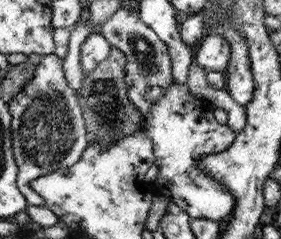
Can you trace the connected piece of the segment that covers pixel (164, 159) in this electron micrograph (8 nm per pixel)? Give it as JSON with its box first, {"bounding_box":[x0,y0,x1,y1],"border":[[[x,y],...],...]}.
{"bounding_box":[143,83,237,222],"border":[[[171,83],[167,94],[163,95],[157,104],[154,104],[153,109],[150,114],[145,115],[143,122],[151,140],[154,141],[154,155],[157,157],[154,164],[159,168],[159,174],[153,181],[160,186],[162,195],[180,206],[191,218],[206,218],[218,222],[225,216],[233,214],[237,203],[234,193],[222,181],[207,175],[199,164],[199,160],[205,155],[219,155],[226,151],[237,138],[237,134],[226,124],[220,123],[214,116],[214,106],[192,95],[186,84]]]}

